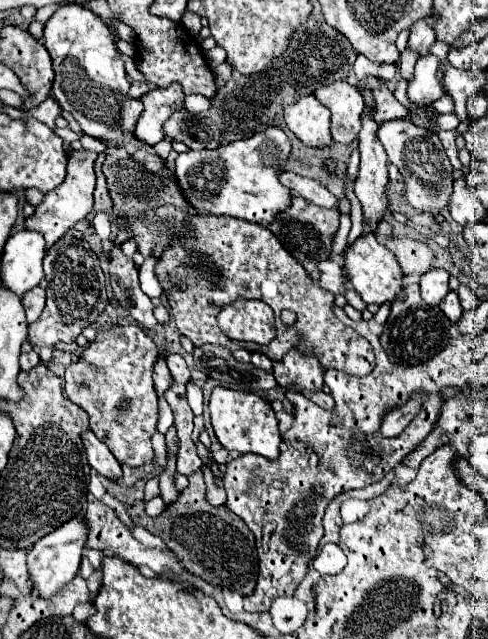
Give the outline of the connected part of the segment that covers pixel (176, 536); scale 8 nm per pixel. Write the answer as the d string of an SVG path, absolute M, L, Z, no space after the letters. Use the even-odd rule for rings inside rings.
M199 470L189 476L189 486L159 516L155 518L147 516L143 500L137 500L127 512L133 524L143 526L151 534L159 536L191 574L197 574L215 586L225 586L229 590L247 596L253 592L257 582L255 536L237 514L233 514L227 506L209 504L205 494L207 494L207 486ZM199 514L211 514L211 516L199 516Z

